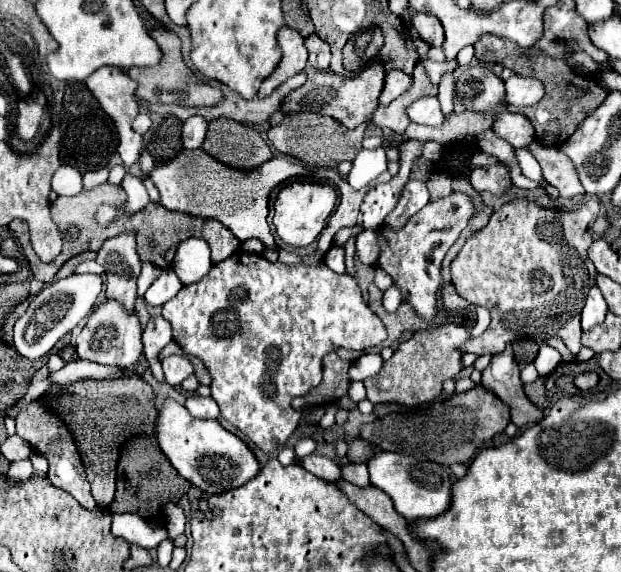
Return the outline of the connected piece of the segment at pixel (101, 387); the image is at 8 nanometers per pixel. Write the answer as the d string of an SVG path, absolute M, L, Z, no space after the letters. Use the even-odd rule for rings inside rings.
M123 377L111 381L83 379L71 383L71 391L63 391L57 395L45 393L41 399L43 407L55 413L67 425L67 429L71 429L83 467L87 471L87 479L93 489L93 497L101 509L109 507L115 495L115 465L121 445L133 435L153 435L157 409L151 399L153 389L139 377Z

